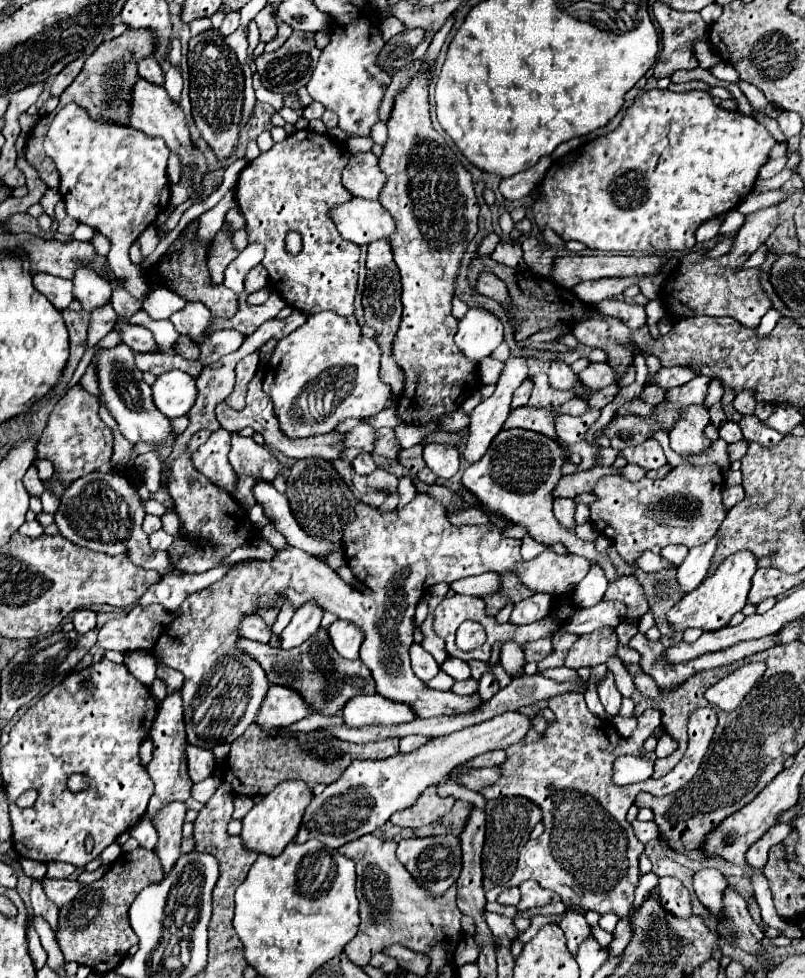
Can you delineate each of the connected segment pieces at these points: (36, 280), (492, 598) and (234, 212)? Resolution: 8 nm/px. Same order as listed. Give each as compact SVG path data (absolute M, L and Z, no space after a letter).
M33 274L33 286L39 290L57 310L65 310L73 302L71 280L55 278L49 274Z
M501 572L501 582L499 582L499 590L495 594L483 596L485 602L485 610L487 616L495 616L499 614L501 608L505 608L507 604L517 604L521 602L525 596L533 596L535 592L529 590L515 572Z
M238 208L230 209L225 216L225 220L228 223L228 226L232 233L237 231L239 228L243 228L246 225L244 217Z

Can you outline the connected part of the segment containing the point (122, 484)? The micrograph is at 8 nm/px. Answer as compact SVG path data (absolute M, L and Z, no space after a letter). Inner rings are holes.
M121 472L115 474L87 474L75 480L61 498L61 506L55 512L55 524L59 532L75 542L77 546L103 552L103 554L125 554L137 566L157 570L159 574L167 574L169 570L169 554L153 550L149 546L149 538L143 532L141 524L145 518L143 502L137 494L137 488L127 482Z

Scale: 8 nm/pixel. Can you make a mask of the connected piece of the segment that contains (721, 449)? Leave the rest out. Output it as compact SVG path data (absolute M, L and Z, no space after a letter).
M715 440L710 448L701 454L690 457L688 461L693 466L704 466L705 464L716 464L719 468L729 470L729 458L727 458L727 442L725 440Z

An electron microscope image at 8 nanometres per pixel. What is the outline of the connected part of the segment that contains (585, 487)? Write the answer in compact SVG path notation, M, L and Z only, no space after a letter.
M595 467L593 470L587 470L587 472L575 473L571 475L565 475L559 480L557 488L553 490L553 498L575 498L575 496L584 493L591 492L591 488L595 486L595 482L601 478L601 476L617 475L619 473L618 468L609 467Z

